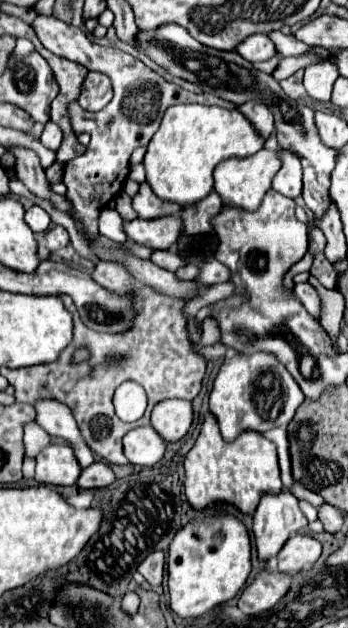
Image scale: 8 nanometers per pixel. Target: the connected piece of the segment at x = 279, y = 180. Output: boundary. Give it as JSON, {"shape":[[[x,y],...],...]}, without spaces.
{"shape":[[[289,151],[281,153],[281,169],[273,177],[273,189],[289,199],[297,199],[301,195],[301,163],[297,163],[297,155],[289,155]]]}

